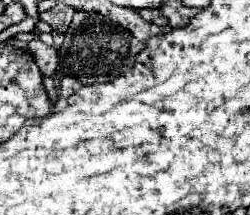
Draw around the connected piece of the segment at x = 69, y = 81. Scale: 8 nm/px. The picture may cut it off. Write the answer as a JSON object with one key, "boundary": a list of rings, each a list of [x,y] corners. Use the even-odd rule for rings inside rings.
{"boundary":[[[66,76],[66,78],[62,78],[62,82],[60,82],[60,96],[68,98],[68,96],[70,96],[70,94],[74,94],[80,86],[82,86],[82,84],[79,80]]]}

